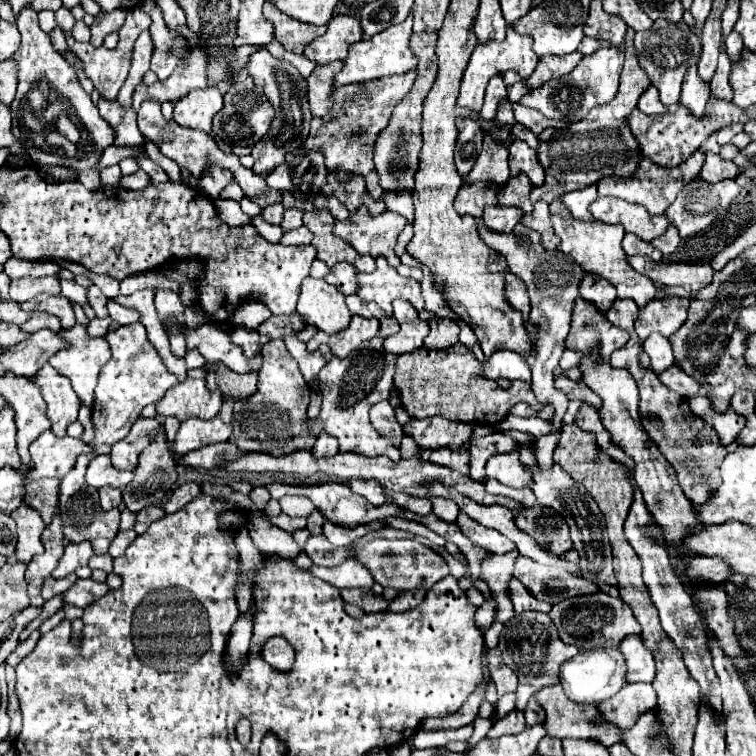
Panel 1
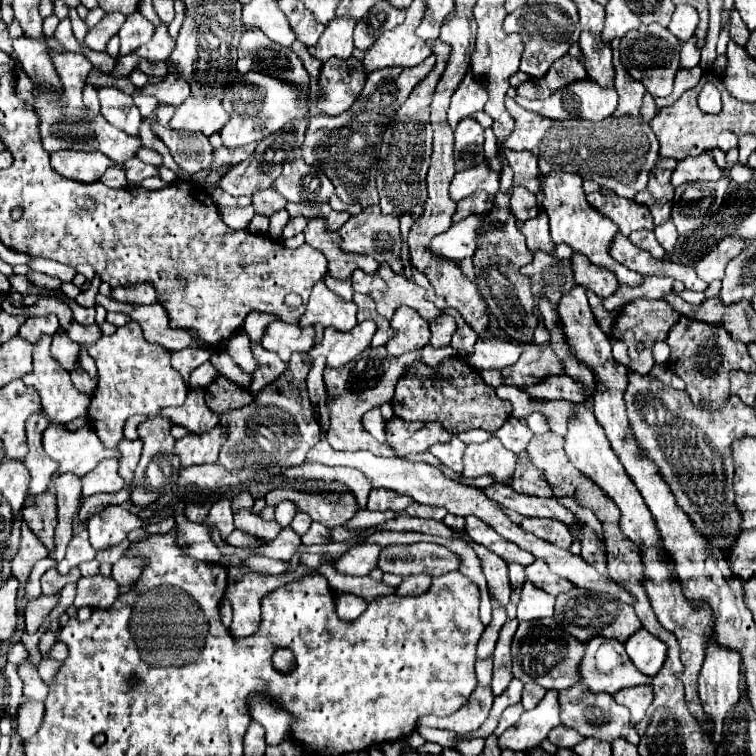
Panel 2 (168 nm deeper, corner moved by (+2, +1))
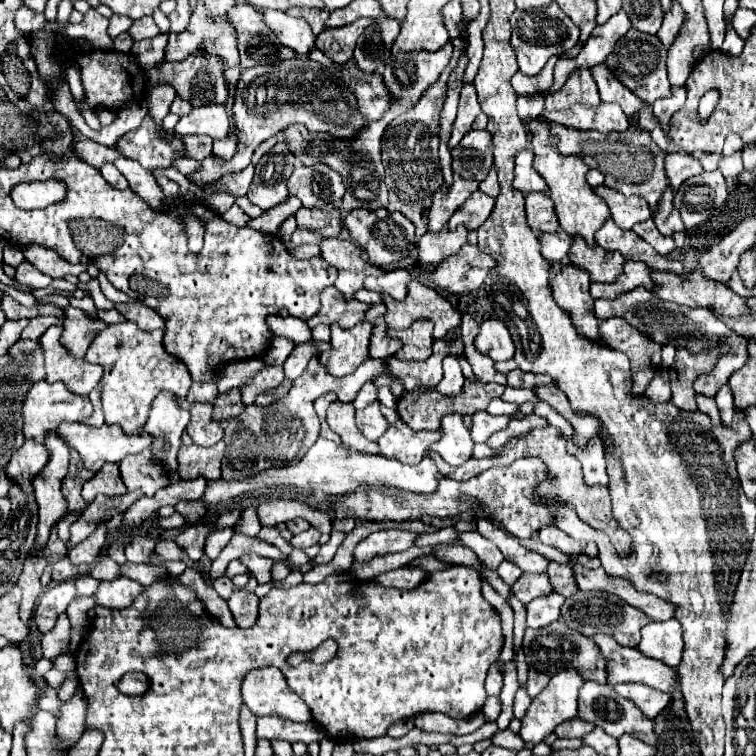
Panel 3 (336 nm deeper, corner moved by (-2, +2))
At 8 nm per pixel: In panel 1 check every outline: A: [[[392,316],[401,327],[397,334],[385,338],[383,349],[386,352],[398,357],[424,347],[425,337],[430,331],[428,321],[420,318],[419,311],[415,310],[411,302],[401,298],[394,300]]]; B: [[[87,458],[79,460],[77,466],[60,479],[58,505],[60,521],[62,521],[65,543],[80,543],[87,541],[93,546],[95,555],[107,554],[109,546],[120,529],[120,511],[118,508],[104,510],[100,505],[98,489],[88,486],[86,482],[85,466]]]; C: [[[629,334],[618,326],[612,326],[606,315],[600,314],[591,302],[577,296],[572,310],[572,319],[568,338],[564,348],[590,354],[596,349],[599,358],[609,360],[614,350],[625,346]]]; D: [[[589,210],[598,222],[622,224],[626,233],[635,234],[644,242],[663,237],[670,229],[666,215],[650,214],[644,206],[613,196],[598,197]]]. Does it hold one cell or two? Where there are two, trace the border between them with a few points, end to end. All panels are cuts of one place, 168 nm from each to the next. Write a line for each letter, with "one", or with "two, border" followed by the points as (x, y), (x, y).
A: one
B: one
C: one
D: one

